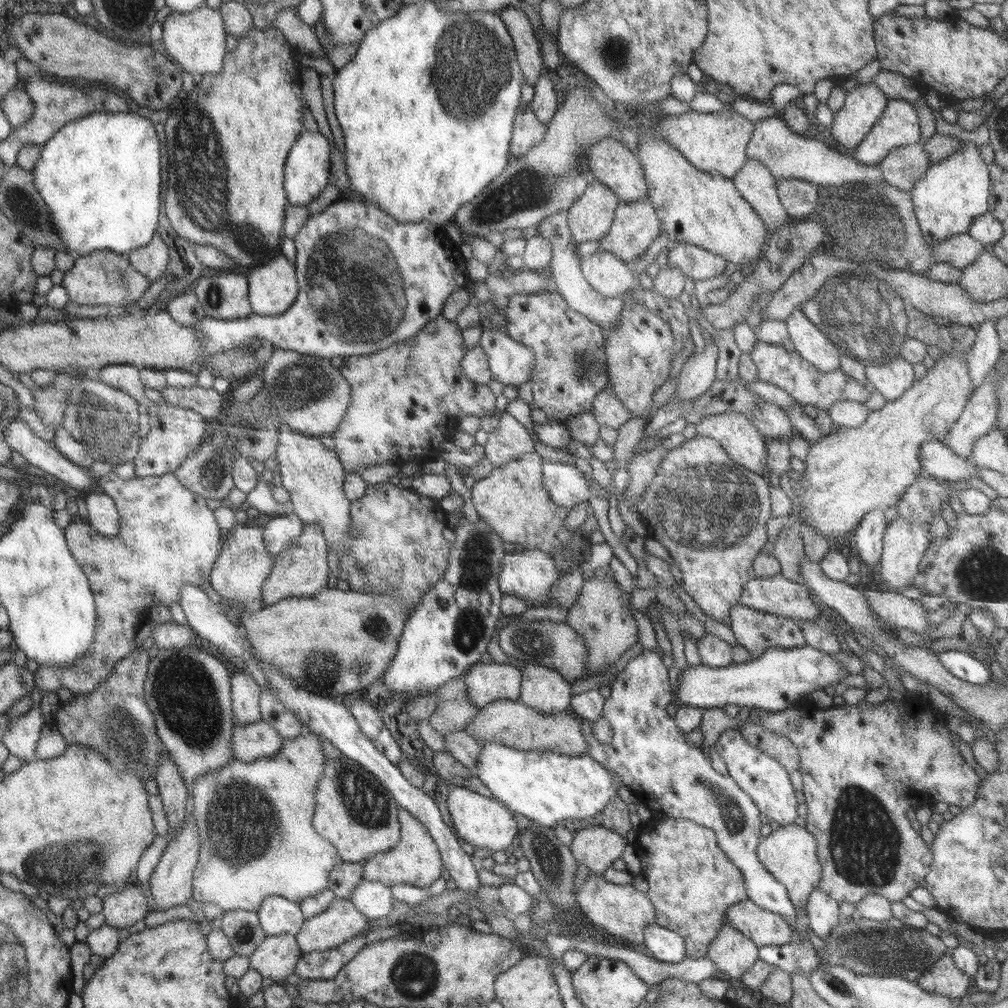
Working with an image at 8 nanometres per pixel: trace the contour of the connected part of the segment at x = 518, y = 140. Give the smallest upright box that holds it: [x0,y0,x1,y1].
[511,104,547,158]

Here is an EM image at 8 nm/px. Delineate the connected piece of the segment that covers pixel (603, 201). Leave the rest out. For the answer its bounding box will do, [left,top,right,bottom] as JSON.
[566,179,620,246]

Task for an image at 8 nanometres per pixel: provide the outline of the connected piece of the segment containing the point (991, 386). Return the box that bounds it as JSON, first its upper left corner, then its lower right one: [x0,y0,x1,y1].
[942,366,998,460]

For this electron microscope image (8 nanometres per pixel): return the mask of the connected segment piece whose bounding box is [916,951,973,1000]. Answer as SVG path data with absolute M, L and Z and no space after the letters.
M951 952L940 956L934 966L920 974L916 980L930 994L938 994L950 1000L962 999L970 994L973 980L955 964Z

